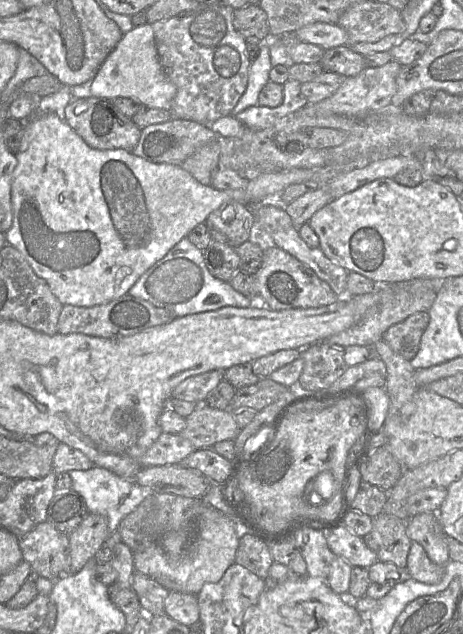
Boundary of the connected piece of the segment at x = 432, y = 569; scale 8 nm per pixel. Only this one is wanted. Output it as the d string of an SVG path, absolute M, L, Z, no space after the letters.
M417 542L411 544L407 570L412 579L430 585L441 582L445 574L445 566L432 562L425 549Z

